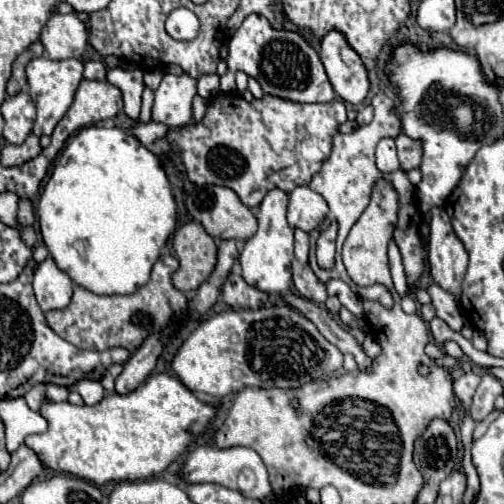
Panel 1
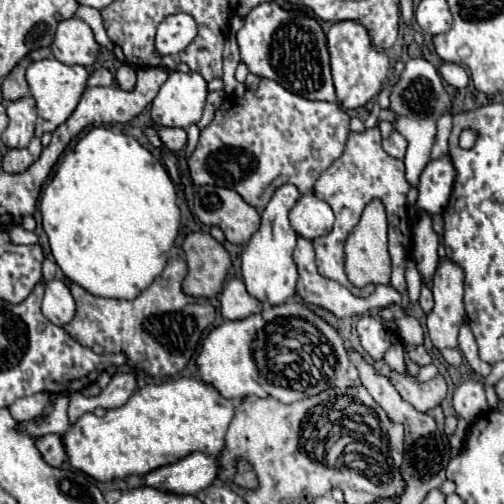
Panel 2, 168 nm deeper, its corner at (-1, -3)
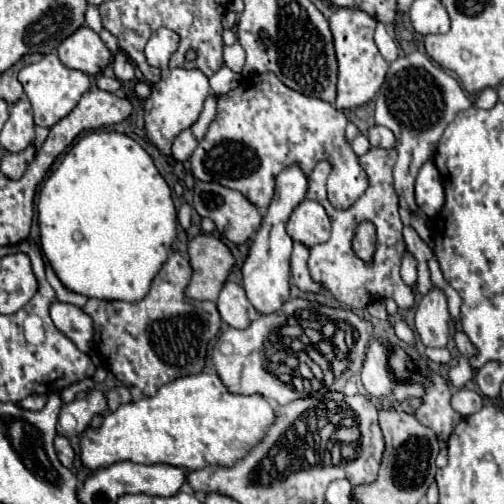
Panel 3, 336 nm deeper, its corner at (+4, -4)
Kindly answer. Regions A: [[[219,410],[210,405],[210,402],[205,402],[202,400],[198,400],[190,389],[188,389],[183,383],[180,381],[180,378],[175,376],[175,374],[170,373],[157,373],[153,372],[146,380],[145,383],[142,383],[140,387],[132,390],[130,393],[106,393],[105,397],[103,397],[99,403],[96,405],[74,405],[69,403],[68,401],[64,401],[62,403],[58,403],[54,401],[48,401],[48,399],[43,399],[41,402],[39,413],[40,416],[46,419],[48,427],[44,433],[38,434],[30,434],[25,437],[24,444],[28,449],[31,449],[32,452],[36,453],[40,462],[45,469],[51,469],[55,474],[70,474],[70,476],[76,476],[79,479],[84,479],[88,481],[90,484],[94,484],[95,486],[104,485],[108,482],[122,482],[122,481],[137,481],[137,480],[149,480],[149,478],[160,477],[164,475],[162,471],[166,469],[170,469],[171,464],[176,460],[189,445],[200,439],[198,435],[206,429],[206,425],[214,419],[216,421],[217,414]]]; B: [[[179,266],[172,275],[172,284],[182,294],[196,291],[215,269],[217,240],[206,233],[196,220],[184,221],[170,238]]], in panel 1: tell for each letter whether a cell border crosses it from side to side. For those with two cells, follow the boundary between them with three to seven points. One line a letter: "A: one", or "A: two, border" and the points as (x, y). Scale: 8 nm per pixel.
A: one
B: one

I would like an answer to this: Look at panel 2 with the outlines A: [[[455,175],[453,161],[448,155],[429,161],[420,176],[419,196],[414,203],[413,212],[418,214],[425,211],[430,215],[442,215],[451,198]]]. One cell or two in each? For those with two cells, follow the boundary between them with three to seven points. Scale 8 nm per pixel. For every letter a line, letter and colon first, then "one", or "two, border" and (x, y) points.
A: one

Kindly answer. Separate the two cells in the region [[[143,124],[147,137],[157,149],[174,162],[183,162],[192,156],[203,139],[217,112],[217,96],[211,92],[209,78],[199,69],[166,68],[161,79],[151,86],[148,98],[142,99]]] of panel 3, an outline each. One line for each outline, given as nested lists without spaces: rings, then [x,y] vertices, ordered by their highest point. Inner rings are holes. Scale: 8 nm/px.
[[[166,68],[161,70],[161,79],[151,86],[148,98],[142,99],[141,110],[144,108],[146,125],[143,124],[143,127],[147,137],[164,156],[170,158],[174,138],[198,120],[210,92],[209,78],[199,69]]]
[[[210,92],[209,96],[205,99],[198,120],[174,138],[170,156],[172,161],[183,162],[192,156],[193,151],[199,145],[199,141],[203,139],[206,132],[208,132],[208,128],[210,128],[212,120],[216,116],[216,112],[217,96],[215,93]]]

